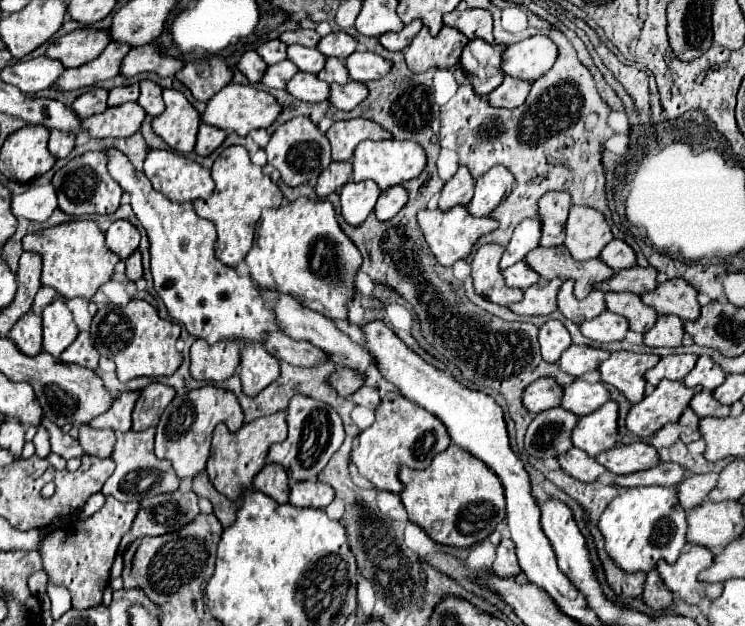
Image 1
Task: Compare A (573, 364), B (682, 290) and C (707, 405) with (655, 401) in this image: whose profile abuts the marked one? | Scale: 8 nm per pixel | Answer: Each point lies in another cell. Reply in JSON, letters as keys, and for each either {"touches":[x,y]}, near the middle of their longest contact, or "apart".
{"A":"apart","B":"apart","C":{"touches":[692,397]}}

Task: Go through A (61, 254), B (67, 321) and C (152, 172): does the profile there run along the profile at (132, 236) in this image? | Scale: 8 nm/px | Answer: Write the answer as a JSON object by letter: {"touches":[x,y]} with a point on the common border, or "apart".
{"A":{"touches":[109,247]},"B":"apart","C":"apart"}

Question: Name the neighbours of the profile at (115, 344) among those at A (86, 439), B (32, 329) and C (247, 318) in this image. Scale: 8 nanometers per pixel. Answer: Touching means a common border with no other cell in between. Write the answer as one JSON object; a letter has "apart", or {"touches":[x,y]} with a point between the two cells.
{"A":"apart","B":"apart","C":{"touches":[176,321]}}

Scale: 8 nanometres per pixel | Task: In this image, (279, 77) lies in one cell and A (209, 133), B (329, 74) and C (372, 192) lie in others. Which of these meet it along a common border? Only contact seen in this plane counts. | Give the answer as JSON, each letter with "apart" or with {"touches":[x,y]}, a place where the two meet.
{"A":"apart","B":"apart","C":"apart"}

